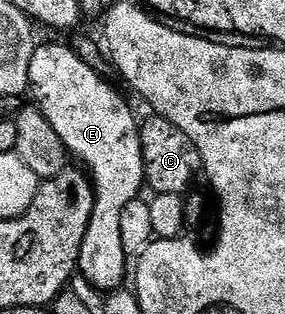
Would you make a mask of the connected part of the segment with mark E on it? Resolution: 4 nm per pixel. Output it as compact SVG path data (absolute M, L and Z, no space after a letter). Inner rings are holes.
M43 44L36 47L33 62L29 66L29 92L35 95L34 103L49 118L49 126L57 130L57 138L67 148L72 157L80 160L78 163L89 173L91 183L95 186L95 201L93 214L89 218L89 226L85 230L85 242L81 242L78 275L84 276L95 288L100 288L103 294L110 294L124 287L123 279L128 279L129 258L125 254L125 246L121 246L121 214L129 202L140 199L144 191L143 151L139 137L140 121L135 120L127 100L115 88L110 88L103 81L104 77L83 61L74 50L63 44Z

